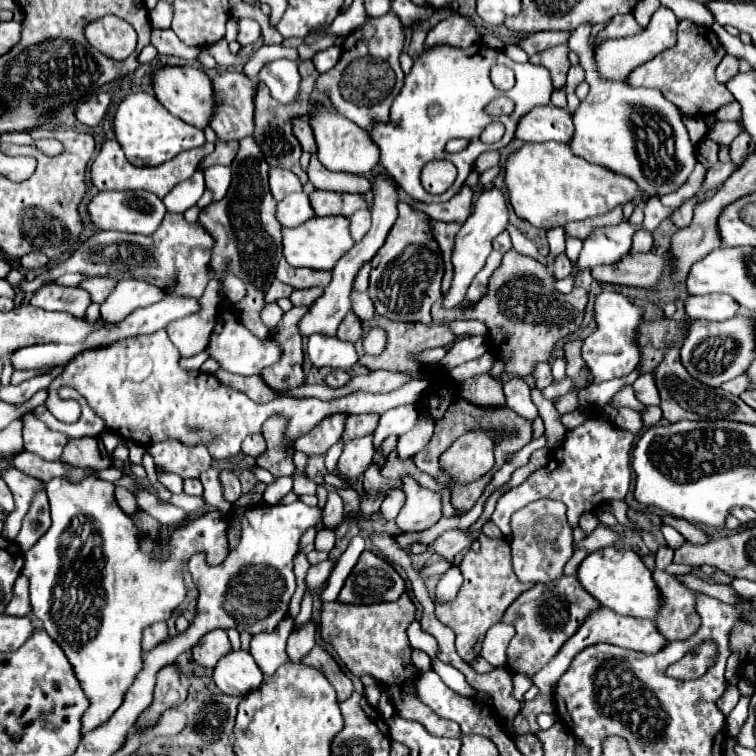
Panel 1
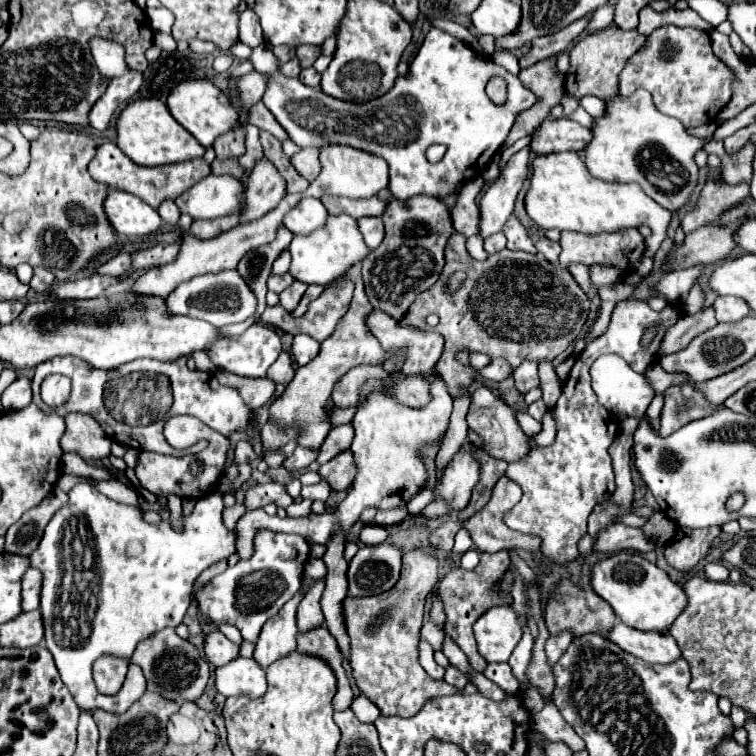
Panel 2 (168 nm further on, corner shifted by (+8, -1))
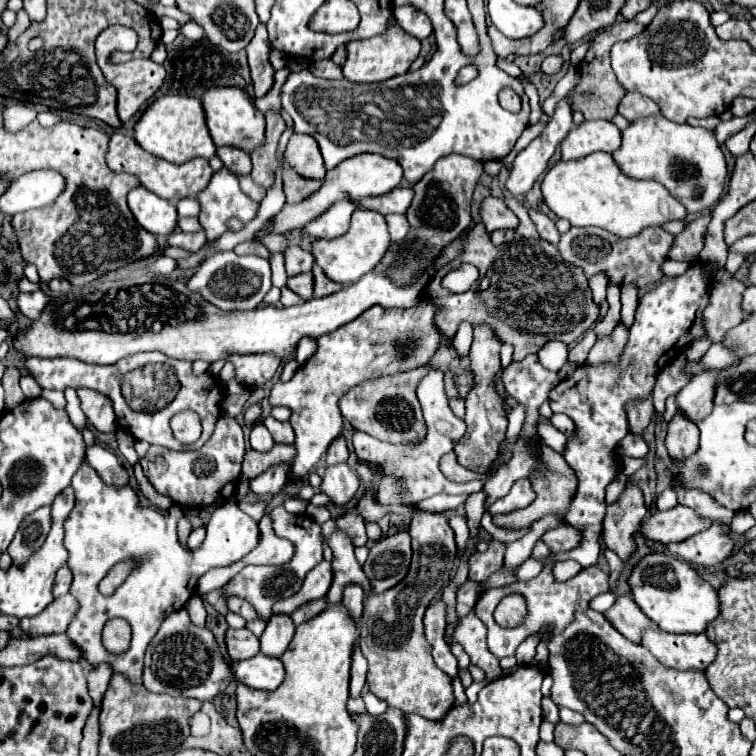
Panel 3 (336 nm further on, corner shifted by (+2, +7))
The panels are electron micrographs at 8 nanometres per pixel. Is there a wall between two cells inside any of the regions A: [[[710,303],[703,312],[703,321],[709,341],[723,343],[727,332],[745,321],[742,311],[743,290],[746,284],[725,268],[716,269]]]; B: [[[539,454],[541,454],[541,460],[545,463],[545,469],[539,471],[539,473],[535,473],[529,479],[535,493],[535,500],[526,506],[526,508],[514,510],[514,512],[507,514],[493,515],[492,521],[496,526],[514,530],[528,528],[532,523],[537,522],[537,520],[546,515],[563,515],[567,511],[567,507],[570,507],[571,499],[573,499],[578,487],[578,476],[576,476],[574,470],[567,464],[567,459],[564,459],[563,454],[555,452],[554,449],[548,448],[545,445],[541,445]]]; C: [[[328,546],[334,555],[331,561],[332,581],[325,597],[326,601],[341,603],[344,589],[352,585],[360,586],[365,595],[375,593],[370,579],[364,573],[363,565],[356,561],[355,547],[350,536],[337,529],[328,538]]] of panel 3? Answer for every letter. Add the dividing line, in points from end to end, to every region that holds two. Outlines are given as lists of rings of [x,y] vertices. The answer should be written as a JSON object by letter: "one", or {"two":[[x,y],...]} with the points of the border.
{"A":"one","B":"one","C":"one"}

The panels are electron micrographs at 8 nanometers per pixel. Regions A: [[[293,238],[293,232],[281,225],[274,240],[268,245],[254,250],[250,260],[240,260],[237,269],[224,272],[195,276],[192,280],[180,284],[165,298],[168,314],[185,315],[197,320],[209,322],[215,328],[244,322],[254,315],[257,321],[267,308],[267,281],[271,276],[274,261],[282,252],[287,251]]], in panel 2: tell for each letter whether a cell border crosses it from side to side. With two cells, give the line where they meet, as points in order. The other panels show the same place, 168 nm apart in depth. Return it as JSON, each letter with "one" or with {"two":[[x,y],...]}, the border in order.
{"A":{"two":[[237,269],[238,274],[247,283],[255,297],[254,314]]}}

